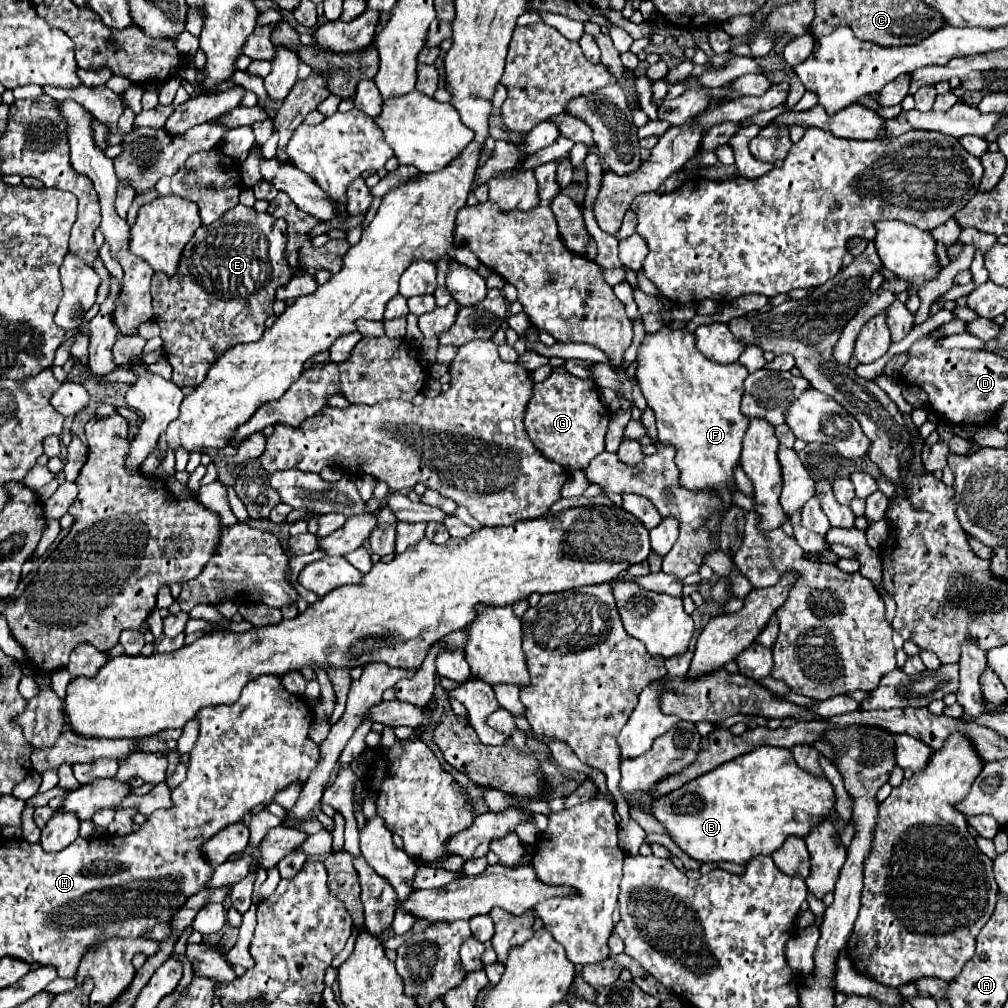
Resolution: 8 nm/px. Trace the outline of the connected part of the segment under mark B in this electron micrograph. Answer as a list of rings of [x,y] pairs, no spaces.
[[[758,747],[726,765],[704,773],[702,777],[682,785],[680,789],[656,799],[652,803],[652,815],[668,829],[672,839],[682,847],[692,859],[706,861],[732,861],[746,865],[752,857],[764,853],[772,855],[786,837],[806,837],[814,825],[830,819],[830,813],[836,805],[836,795],[832,783],[824,775],[814,775],[798,767],[790,749],[778,747]]]

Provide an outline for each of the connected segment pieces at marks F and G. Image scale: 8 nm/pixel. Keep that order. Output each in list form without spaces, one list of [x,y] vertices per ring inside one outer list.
[[[666,325],[656,335],[646,335],[638,349],[636,379],[642,387],[646,403],[656,413],[658,439],[676,449],[676,465],[680,469],[680,485],[692,491],[712,489],[722,499],[722,509],[716,509],[706,519],[710,537],[720,533],[724,513],[732,507],[736,489],[734,469],[742,453],[742,437],[748,427],[748,417],[742,417],[740,403],[744,393],[746,367],[738,361],[718,365],[706,359],[694,345],[694,335],[684,329],[668,329]]]
[[[554,367],[546,381],[534,383],[532,397],[524,413],[524,425],[530,441],[546,459],[568,471],[576,471],[586,469],[586,465],[606,449],[604,435],[610,415],[612,413],[600,401],[600,389],[594,381],[582,381],[580,377],[566,373],[564,367]]]

